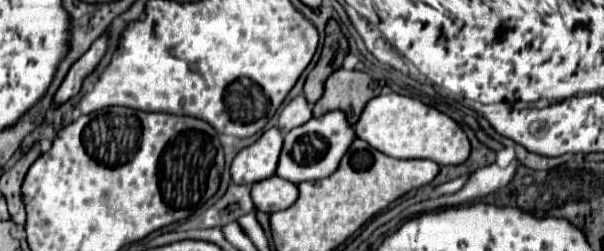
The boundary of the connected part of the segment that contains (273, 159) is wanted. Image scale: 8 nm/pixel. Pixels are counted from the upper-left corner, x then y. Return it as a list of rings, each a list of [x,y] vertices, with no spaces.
[[[278,127],[268,129],[256,143],[244,147],[232,161],[230,173],[234,183],[254,185],[262,179],[268,179],[276,173],[276,163],[280,159],[280,151],[284,145],[284,137]]]

